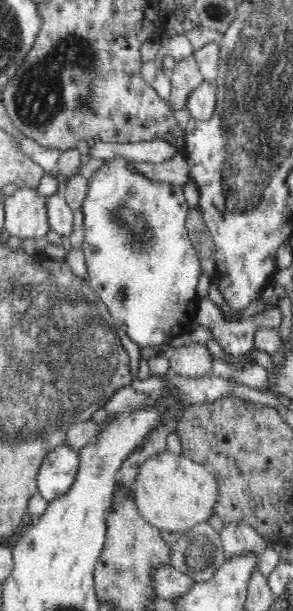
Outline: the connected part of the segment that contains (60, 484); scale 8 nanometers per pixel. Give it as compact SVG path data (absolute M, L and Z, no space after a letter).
M69 445L54 448L43 459L36 483L45 500L52 501L65 494L73 484L79 468L79 455Z

